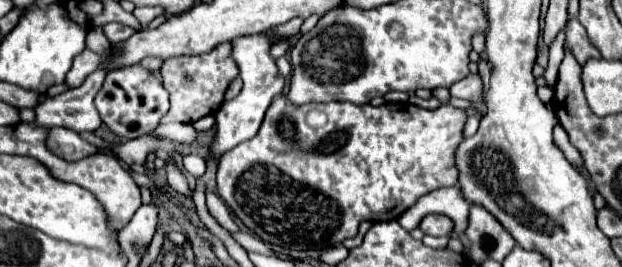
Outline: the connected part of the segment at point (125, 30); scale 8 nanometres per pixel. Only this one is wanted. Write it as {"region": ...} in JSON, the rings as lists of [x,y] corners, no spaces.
{"region":[[[109,22],[103,26],[105,30],[105,36],[109,38],[109,42],[121,42],[121,40],[127,40],[129,36],[133,36],[137,30],[131,28],[131,26],[125,26],[125,24],[119,24],[119,22]]]}

